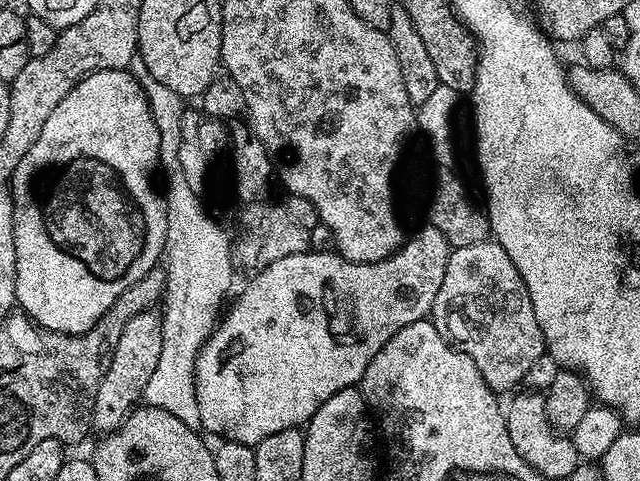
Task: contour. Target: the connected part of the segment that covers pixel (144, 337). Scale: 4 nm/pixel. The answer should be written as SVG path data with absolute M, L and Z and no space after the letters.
M148 310L129 318L129 323L113 350L111 361L97 390L97 398L93 402L91 427L96 433L106 434L121 427L129 413L134 412L142 401L145 385L149 383L153 369L161 359L162 333L163 318L158 311Z

